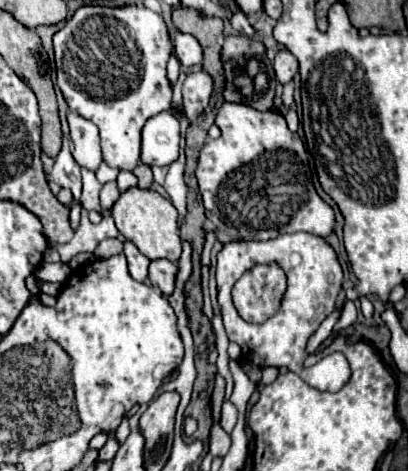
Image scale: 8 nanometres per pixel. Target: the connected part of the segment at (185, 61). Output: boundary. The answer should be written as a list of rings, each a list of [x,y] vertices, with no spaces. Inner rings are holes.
[[[176,33],[174,51],[176,51],[176,57],[180,59],[180,63],[182,63],[186,69],[202,63],[202,47],[200,47],[200,43],[198,43],[192,35]]]

